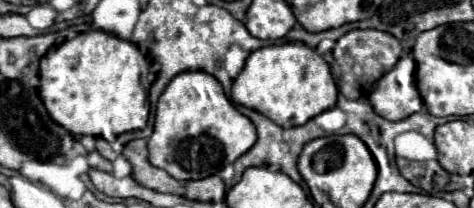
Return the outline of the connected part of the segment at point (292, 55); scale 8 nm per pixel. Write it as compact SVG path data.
M302 42L268 45L254 50L232 84L232 100L252 108L282 128L306 124L310 118L336 106L338 88L324 58Z

